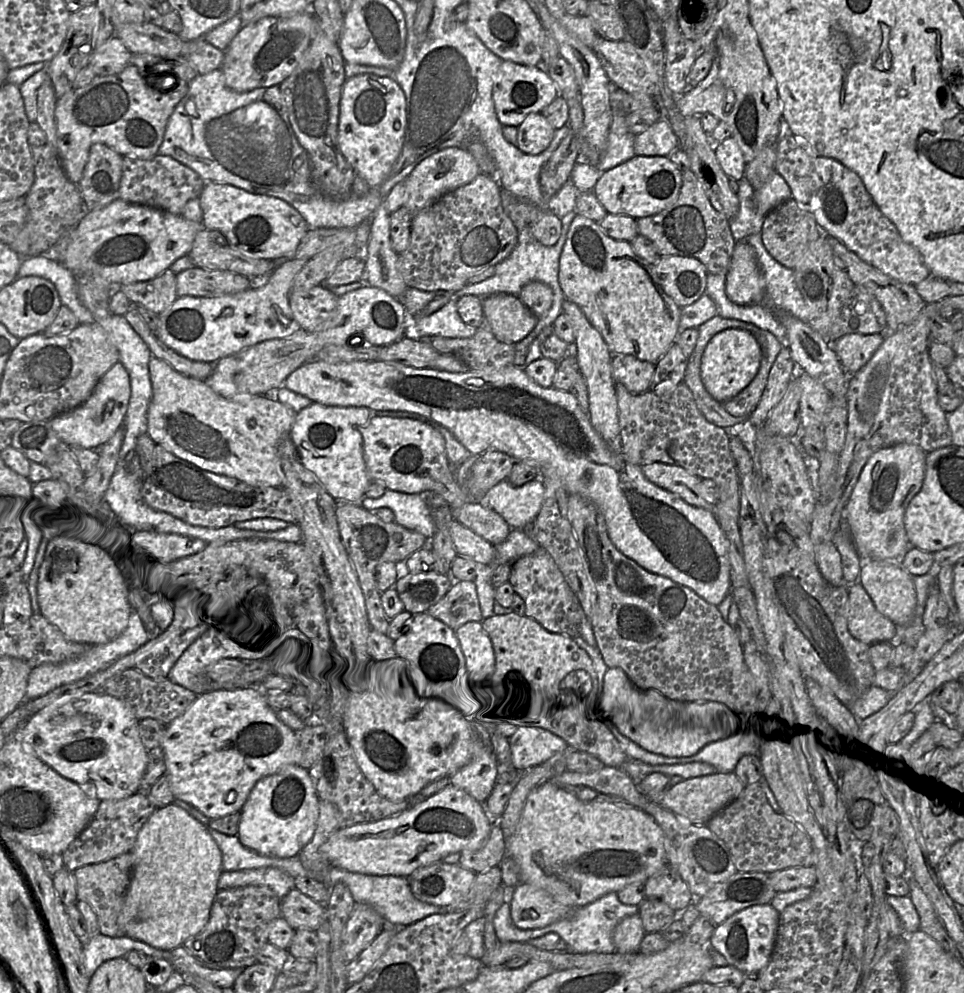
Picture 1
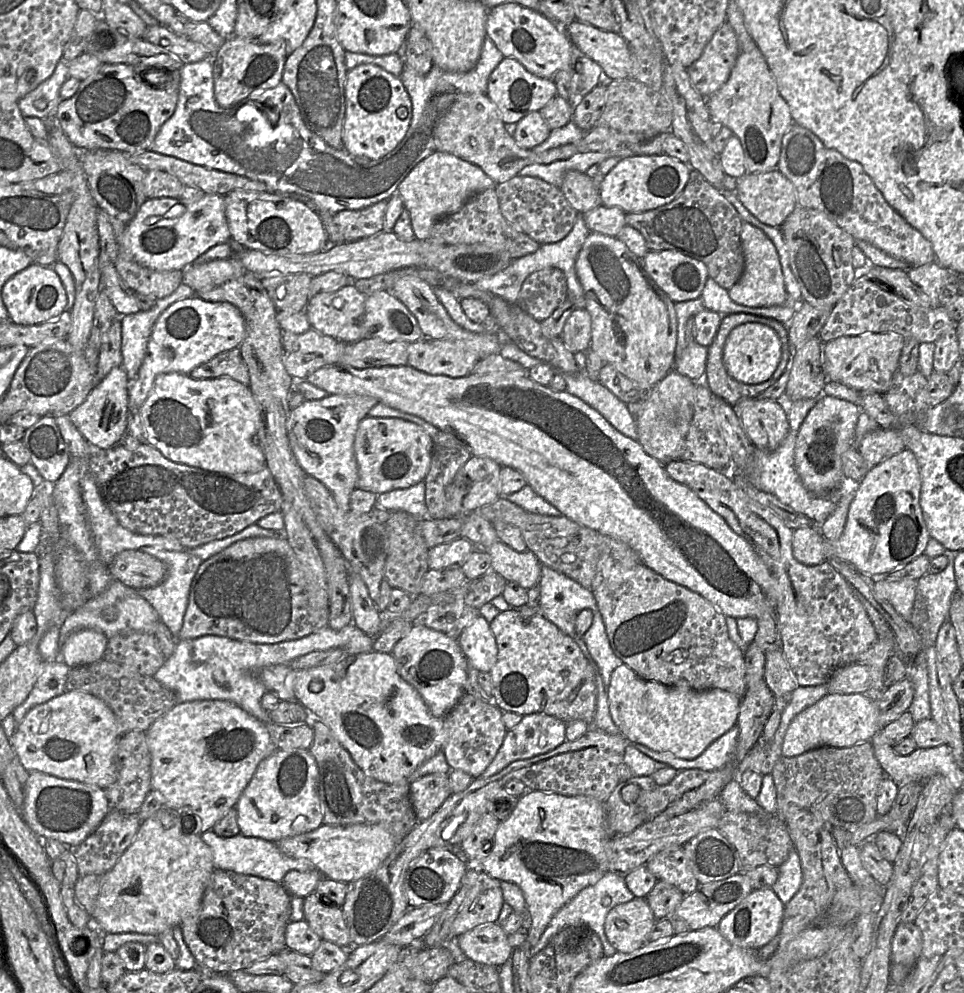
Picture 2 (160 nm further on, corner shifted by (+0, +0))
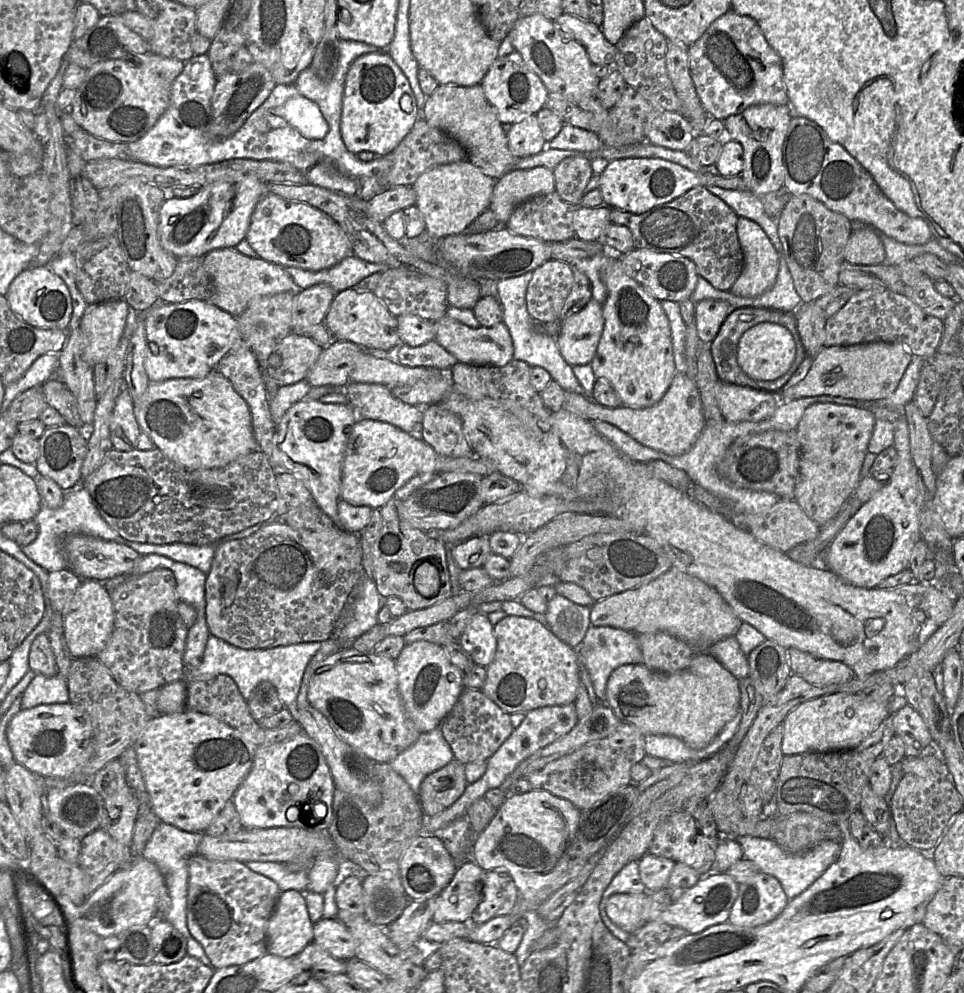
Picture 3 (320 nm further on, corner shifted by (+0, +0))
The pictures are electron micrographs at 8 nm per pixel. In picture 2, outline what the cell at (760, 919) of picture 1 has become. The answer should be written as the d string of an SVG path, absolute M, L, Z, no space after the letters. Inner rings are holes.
M772 888L753 889L717 925L718 931L732 944L750 949L760 949L771 942L780 932L785 904Z

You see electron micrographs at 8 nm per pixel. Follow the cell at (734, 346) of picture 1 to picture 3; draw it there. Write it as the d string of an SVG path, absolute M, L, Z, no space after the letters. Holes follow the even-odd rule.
M759 323L746 330L738 343L737 362L743 372L759 381L772 381L784 375L792 366L796 344L791 333L775 323Z

